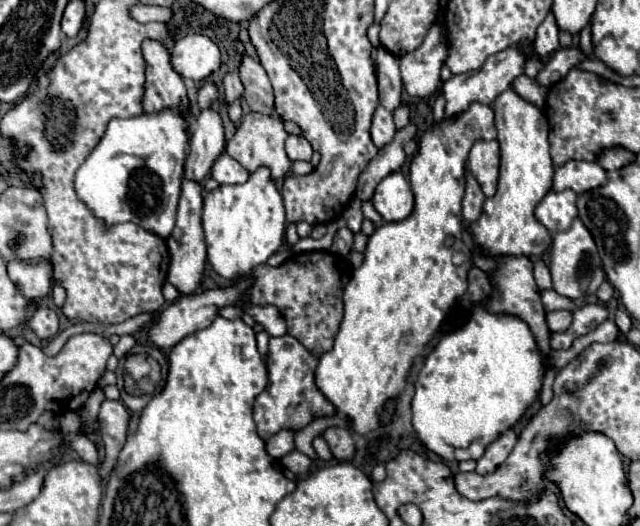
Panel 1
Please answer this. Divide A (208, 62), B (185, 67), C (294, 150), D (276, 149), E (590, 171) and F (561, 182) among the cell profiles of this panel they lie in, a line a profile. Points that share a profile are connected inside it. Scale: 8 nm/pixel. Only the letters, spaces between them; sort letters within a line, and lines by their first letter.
A B
C
D
E F

